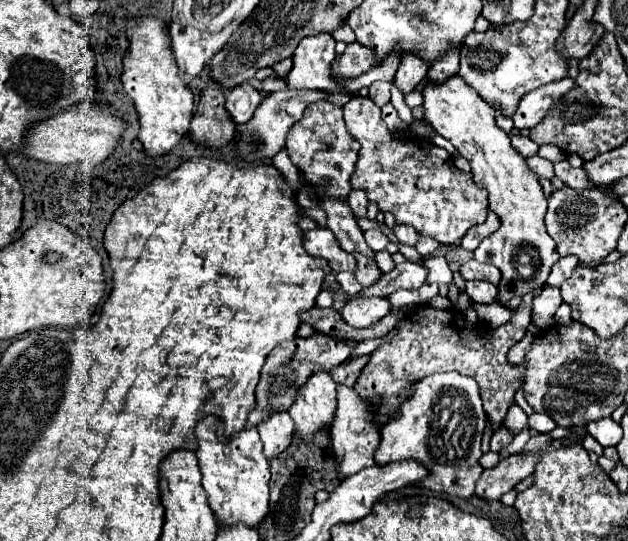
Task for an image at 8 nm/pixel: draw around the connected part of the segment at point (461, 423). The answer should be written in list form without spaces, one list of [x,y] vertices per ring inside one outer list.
[[[457,371],[429,375],[413,387],[415,393],[401,403],[399,417],[391,419],[381,429],[381,443],[375,451],[375,463],[387,465],[401,459],[417,459],[433,471],[429,479],[423,479],[423,489],[469,499],[483,471],[479,459],[483,455],[481,437],[487,417],[481,405],[479,387],[475,379],[463,377]]]

